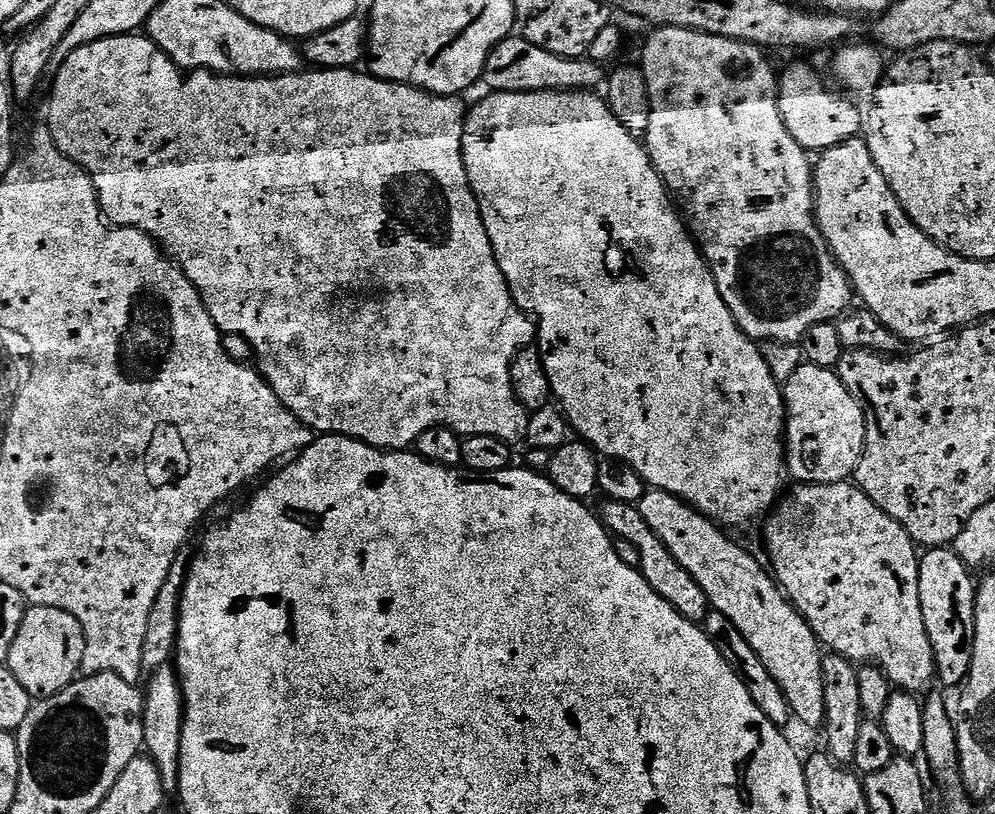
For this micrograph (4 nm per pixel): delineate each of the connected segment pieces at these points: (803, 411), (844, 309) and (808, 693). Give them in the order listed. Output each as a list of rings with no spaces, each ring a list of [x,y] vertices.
[[[807,362],[801,364],[789,380],[783,381],[782,391],[787,475],[800,484],[851,481],[866,442],[863,406],[842,386],[833,369]]]
[[[661,28],[652,30],[648,41],[644,44],[644,53],[640,56],[638,67],[644,74],[648,97],[650,98],[650,126],[646,137],[648,156],[655,166],[656,172],[662,178],[669,196],[672,197],[687,229],[692,233],[697,248],[700,250],[704,261],[712,270],[712,277],[718,286],[718,294],[722,302],[734,314],[734,322],[747,334],[750,339],[763,342],[774,342],[799,345],[803,336],[812,326],[819,323],[835,321],[849,311],[848,303],[854,300],[854,289],[848,283],[848,275],[828,249],[820,227],[816,225],[814,211],[814,164],[809,153],[786,130],[782,122],[782,114],[778,110],[778,83],[777,69],[772,69],[772,64],[767,60],[765,49],[757,44],[747,44],[741,40],[731,40],[721,36],[711,36],[705,32],[695,32],[689,28]]]
[[[659,490],[645,491],[645,496],[638,501],[638,509],[642,518],[649,524],[650,530],[665,544],[670,554],[677,559],[705,592],[709,605],[715,611],[728,618],[758,654],[770,675],[783,690],[790,711],[796,720],[800,720],[810,728],[819,729],[825,722],[825,698],[823,694],[822,657],[823,651],[816,635],[805,618],[788,600],[778,587],[775,579],[764,570],[761,564],[740,545],[728,538],[725,529],[714,520],[709,520],[703,512],[696,511],[685,500],[680,500],[674,494]]]

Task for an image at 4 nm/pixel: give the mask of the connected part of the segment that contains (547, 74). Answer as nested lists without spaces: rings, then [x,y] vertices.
[[[513,34],[494,46],[486,58],[482,80],[489,84],[492,92],[583,92],[599,89],[599,84],[601,87],[606,76],[603,70],[599,63],[589,58],[562,58]]]

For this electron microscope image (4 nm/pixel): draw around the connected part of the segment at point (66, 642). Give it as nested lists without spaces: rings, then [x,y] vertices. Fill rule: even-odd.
[[[29,607],[27,614],[22,618],[22,626],[18,626],[18,638],[14,638],[14,646],[10,646],[10,658],[6,667],[26,686],[26,690],[34,698],[53,696],[62,691],[64,687],[77,679],[82,666],[84,653],[84,631],[74,617],[57,608]]]

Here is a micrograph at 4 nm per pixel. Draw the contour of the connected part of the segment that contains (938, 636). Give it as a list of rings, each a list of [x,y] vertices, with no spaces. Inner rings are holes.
[[[952,546],[927,549],[920,556],[918,594],[922,606],[922,618],[934,650],[934,662],[939,683],[959,689],[967,680],[974,658],[976,637],[976,589],[977,581]]]

